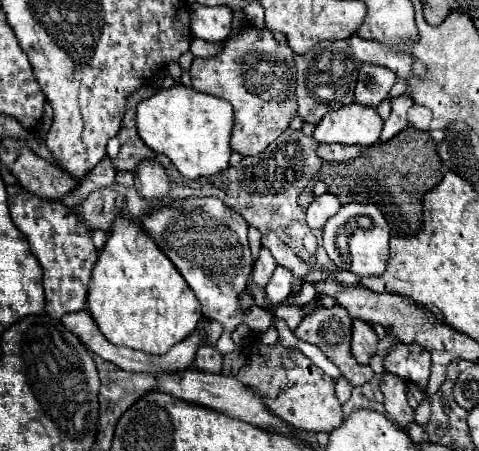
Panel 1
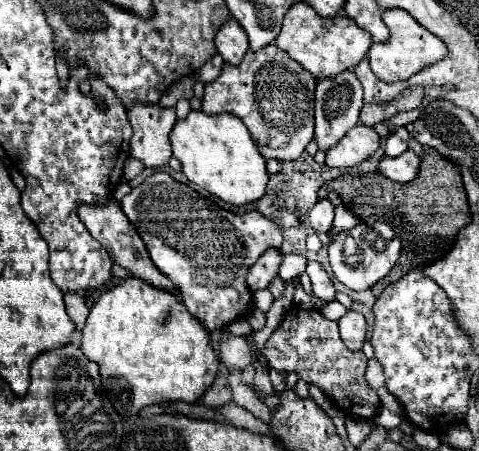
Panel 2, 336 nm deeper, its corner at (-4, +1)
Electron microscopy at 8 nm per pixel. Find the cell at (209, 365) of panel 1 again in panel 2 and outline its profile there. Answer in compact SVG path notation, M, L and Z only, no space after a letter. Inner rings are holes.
M218 374L214 384L202 396L202 404L208 406L208 408L220 408L220 406L224 406L228 402L232 402L232 390L228 386L226 374Z

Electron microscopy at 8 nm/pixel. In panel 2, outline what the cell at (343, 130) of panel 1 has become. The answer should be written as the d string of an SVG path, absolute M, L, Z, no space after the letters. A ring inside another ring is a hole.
M358 124L348 130L348 134L338 142L338 146L326 152L326 164L330 168L358 166L360 162L368 160L378 148L380 136L374 132L374 128Z

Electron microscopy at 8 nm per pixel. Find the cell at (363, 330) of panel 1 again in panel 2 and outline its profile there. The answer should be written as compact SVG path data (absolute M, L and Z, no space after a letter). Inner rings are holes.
M348 310L342 318L340 318L340 338L344 340L344 344L350 350L360 350L364 340L366 340L366 320L360 312Z

